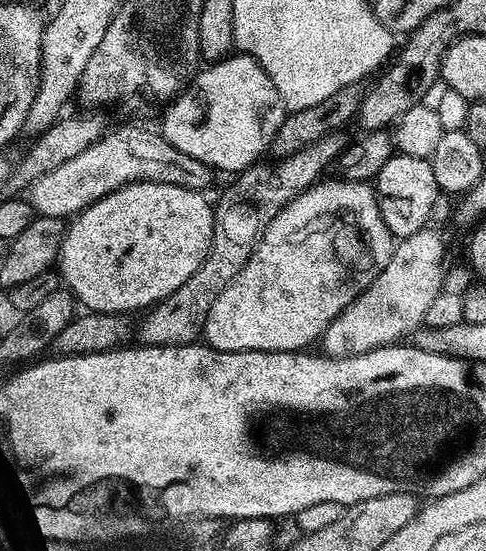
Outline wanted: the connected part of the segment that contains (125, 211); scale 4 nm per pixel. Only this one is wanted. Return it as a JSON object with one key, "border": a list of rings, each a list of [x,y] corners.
{"border":[[[143,180],[108,194],[104,203],[114,208],[114,228],[120,230],[124,244],[124,250],[116,252],[116,256],[124,256],[116,268],[120,284],[110,288],[106,300],[89,300],[85,307],[95,312],[131,314],[137,308],[149,309],[184,286],[209,256],[216,231],[214,208],[202,195],[193,188]]]}

